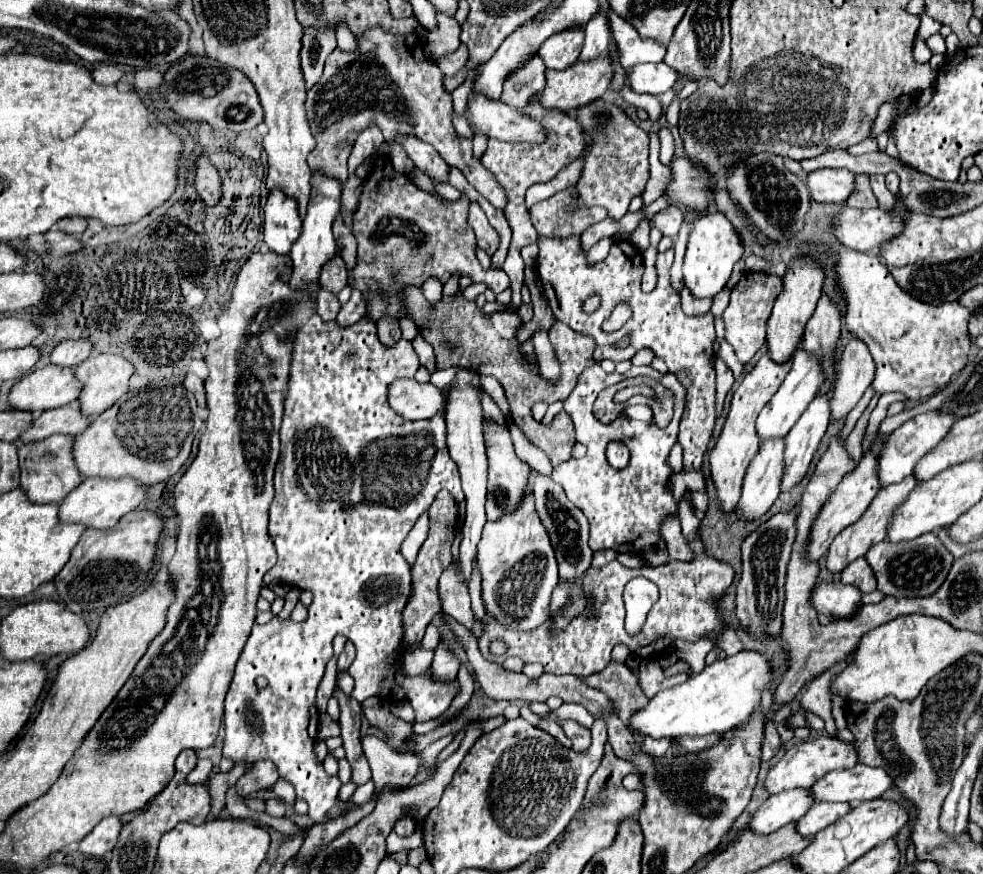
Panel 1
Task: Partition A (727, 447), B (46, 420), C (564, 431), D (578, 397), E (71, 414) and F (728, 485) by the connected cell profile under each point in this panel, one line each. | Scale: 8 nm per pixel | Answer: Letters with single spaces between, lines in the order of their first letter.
A F
B E
C
D

